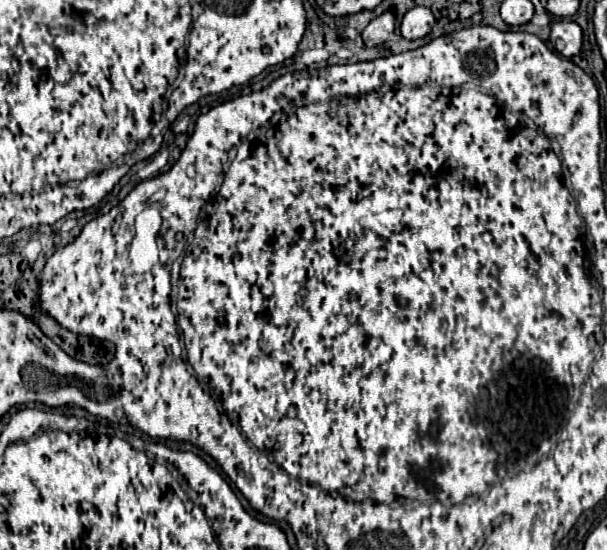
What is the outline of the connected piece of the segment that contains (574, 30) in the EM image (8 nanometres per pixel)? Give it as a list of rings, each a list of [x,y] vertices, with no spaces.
[[[557,21],[551,27],[551,45],[567,59],[581,53],[581,41],[583,31],[575,21]]]

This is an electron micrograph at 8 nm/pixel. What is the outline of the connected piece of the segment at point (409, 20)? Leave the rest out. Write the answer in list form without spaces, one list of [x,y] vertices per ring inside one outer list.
[[[417,5],[405,13],[401,21],[401,35],[405,39],[421,39],[431,31],[433,23],[435,23],[435,17],[431,9]]]

